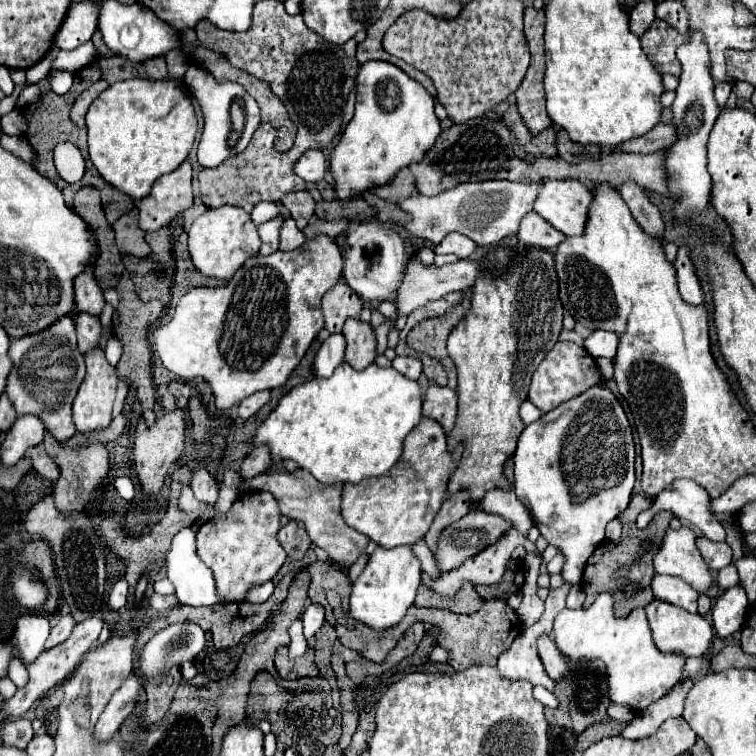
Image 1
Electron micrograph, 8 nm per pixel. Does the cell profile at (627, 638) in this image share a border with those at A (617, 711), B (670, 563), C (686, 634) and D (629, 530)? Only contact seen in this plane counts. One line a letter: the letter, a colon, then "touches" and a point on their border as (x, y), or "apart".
A: touches (624, 704)
B: apart
C: touches (654, 641)
D: touches (630, 613)

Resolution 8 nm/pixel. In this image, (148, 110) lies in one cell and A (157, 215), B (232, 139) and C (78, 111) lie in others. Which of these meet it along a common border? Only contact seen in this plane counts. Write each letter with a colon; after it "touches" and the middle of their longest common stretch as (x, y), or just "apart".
A: touches (158, 178)
B: touches (186, 90)
C: touches (92, 102)

